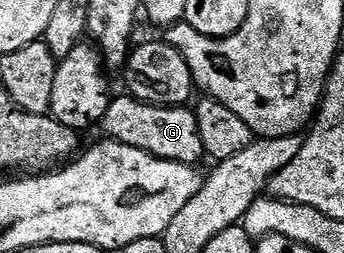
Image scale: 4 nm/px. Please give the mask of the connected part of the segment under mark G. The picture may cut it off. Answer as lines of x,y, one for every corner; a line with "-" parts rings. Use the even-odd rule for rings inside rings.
122,93
122,96
111,98
106,115
100,124
101,130
106,130
105,134
111,139
120,141
124,145
132,145
136,149
144,149
149,155
156,156
157,159
167,159
177,163
189,163
191,165
201,164
206,150
200,141
200,125
196,121
193,110
189,106
185,107
157,107
148,105
144,101
134,98
129,93

